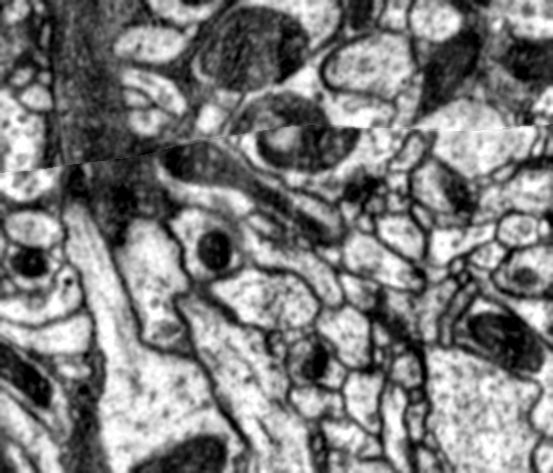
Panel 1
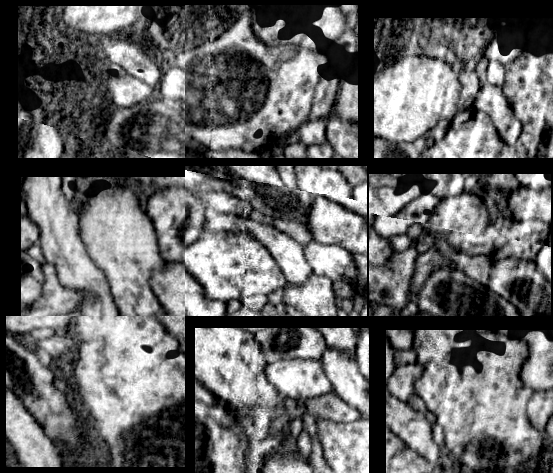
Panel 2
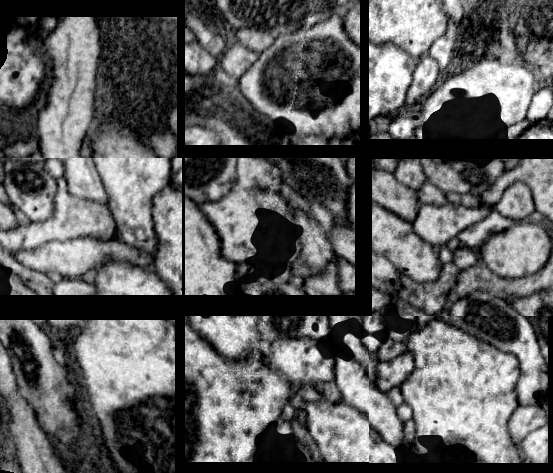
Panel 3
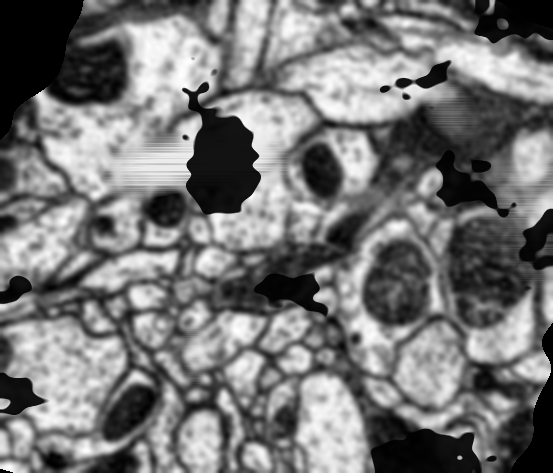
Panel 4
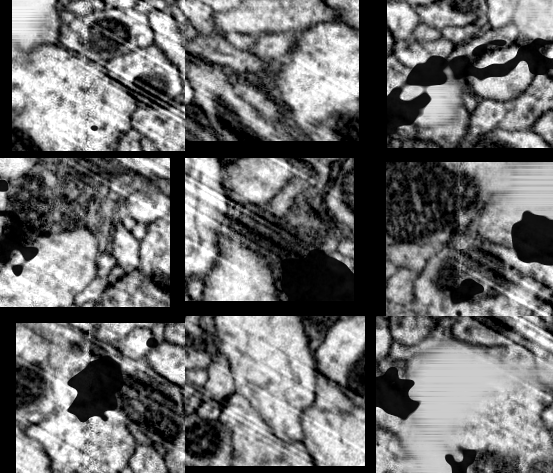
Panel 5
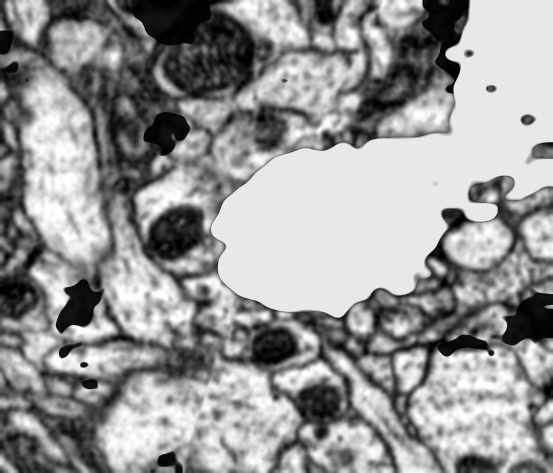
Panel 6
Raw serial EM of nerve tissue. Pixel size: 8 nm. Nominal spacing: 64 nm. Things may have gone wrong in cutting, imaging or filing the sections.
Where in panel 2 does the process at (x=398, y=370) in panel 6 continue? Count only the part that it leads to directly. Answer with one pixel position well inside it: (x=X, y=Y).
(x=402, y=385)

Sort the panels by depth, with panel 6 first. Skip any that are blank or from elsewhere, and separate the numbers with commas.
6, 5, 4, 3, 2, 1

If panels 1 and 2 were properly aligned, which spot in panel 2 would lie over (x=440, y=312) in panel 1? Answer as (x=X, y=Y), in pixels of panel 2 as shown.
(x=399, y=277)

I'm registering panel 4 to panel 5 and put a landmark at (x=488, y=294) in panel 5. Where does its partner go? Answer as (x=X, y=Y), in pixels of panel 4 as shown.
(x=375, y=293)

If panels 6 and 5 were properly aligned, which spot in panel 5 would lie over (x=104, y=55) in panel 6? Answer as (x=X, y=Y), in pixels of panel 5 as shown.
(x=275, y=187)

